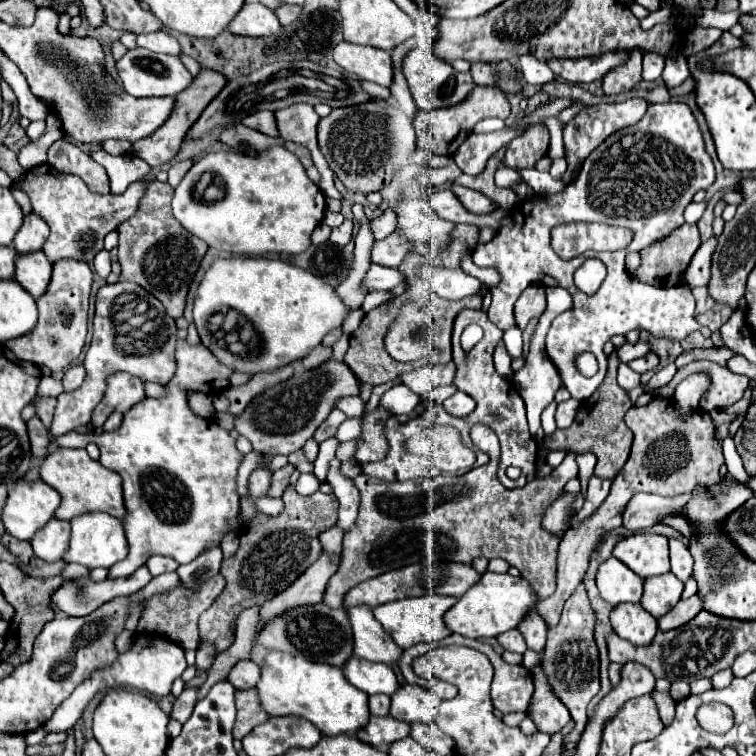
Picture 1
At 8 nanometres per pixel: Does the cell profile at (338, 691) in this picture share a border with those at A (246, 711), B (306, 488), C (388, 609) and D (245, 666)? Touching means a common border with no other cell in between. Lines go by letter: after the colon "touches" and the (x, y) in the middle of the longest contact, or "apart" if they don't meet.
A: touches (261, 703)
B: apart
C: apart
D: touches (259, 677)

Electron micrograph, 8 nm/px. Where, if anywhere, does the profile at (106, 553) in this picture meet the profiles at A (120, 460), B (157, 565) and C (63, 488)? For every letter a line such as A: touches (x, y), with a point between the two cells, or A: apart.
A: touches (127, 544)
B: apart
C: touches (98, 511)

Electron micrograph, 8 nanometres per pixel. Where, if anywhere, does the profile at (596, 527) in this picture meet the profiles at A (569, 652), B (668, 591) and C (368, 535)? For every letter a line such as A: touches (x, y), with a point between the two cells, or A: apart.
A: touches (564, 604)
B: apart
C: touches (556, 571)

